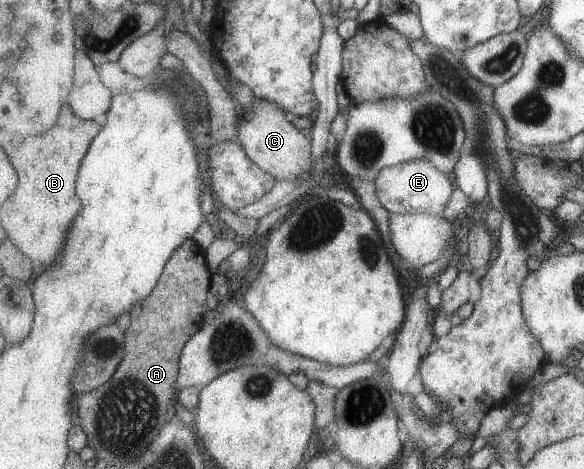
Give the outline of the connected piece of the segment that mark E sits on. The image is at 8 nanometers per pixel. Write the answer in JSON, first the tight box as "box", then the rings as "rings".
{"box":[376,158,456,218],"rings":[[[415,158],[408,162],[385,167],[377,176],[376,184],[379,199],[391,214],[431,214],[432,216],[440,218],[456,188],[453,175],[449,175],[443,170],[440,170],[432,161],[425,158]]]}

